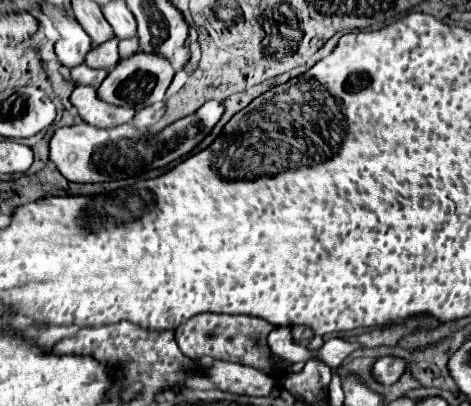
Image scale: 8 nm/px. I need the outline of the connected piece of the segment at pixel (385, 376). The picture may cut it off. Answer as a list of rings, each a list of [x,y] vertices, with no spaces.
[[[385,356],[379,358],[372,370],[374,378],[384,385],[395,383],[405,372],[406,363],[396,357]]]

